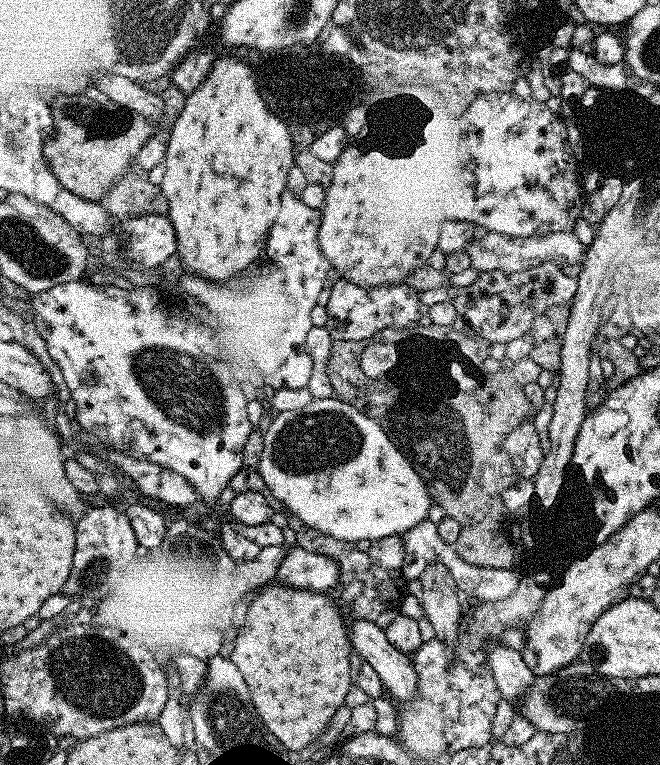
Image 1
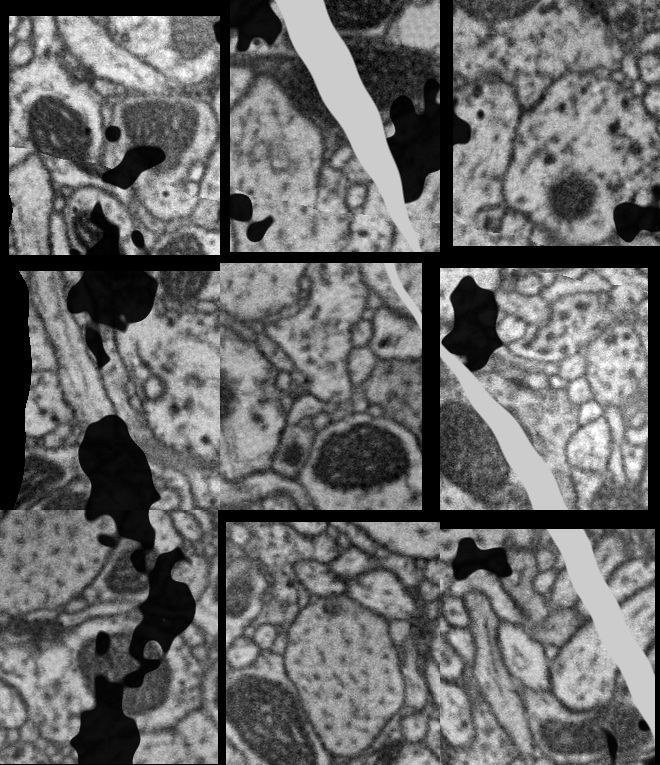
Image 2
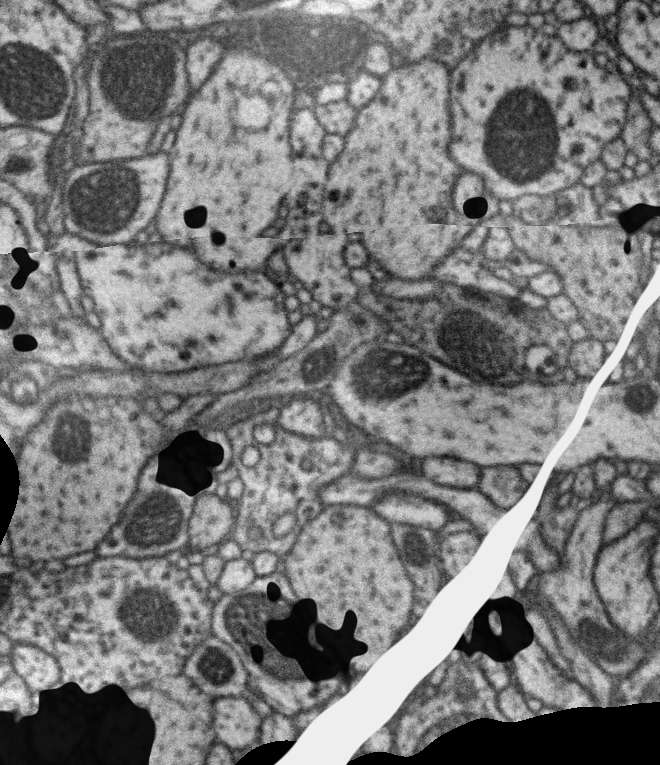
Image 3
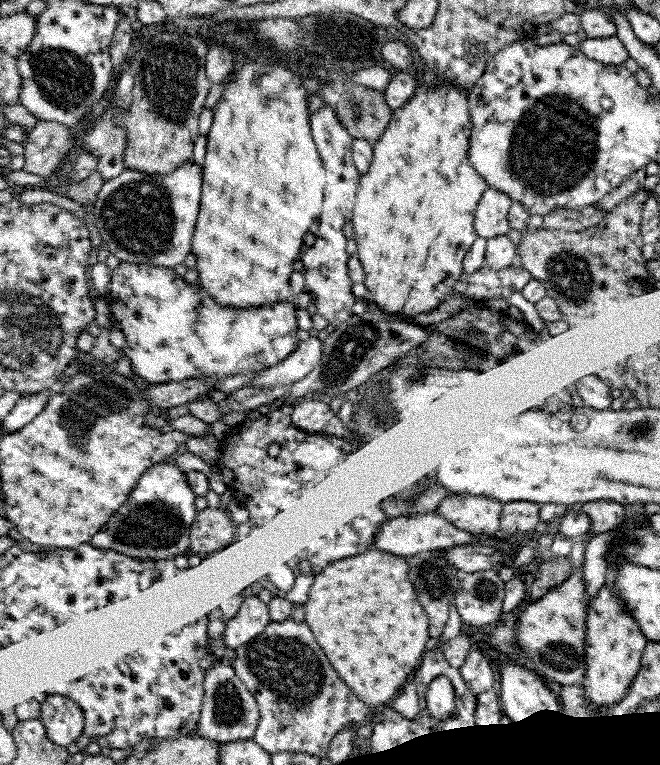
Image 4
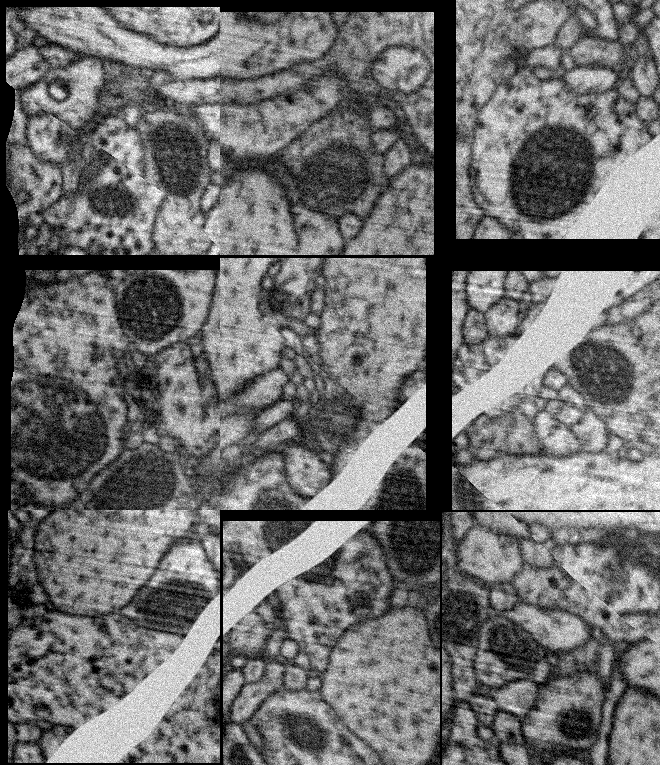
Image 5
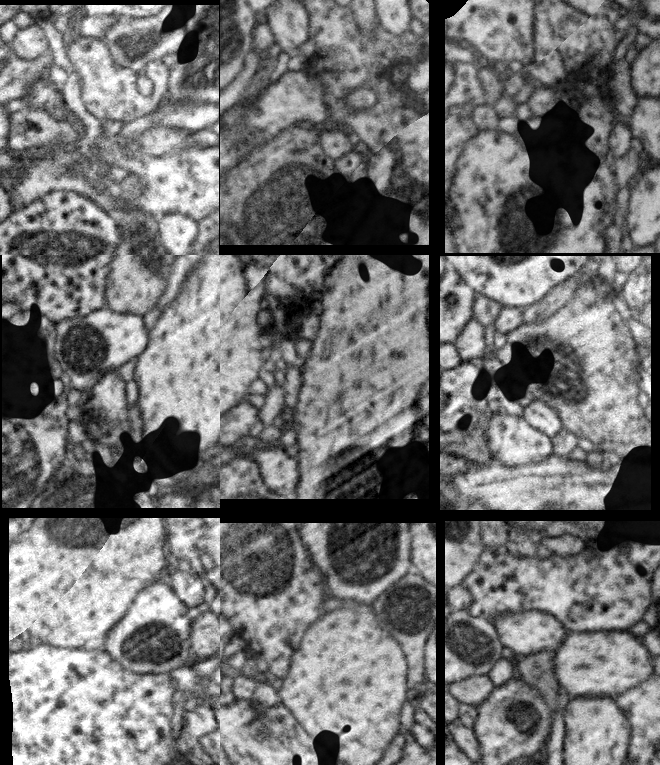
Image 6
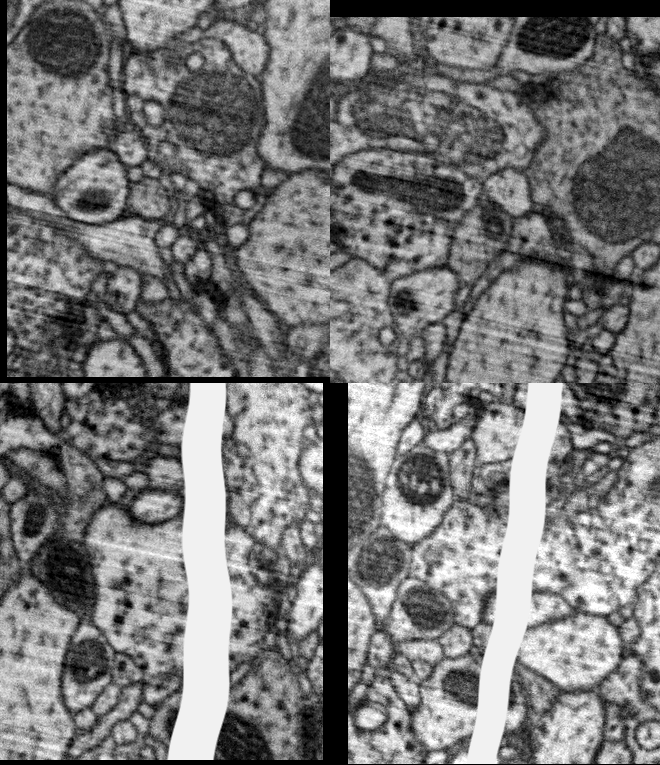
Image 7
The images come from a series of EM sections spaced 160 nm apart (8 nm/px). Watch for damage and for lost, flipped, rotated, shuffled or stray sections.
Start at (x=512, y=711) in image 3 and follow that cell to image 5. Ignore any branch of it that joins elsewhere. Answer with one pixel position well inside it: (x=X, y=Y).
(x=518, y=756)

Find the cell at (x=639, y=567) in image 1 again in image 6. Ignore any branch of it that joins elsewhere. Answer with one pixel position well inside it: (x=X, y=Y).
(x=597, y=736)

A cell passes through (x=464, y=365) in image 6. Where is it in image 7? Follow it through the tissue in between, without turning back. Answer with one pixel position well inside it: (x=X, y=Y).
(x=452, y=400)

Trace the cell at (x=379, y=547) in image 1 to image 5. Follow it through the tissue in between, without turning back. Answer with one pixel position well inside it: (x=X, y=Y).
(x=493, y=559)

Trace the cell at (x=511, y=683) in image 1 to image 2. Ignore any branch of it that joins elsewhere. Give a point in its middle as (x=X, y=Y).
(x=526, y=660)

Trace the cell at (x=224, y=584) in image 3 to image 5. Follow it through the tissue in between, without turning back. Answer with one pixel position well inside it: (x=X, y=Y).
(x=249, y=702)

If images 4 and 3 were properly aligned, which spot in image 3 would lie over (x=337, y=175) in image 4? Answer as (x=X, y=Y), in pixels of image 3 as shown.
(x=308, y=171)

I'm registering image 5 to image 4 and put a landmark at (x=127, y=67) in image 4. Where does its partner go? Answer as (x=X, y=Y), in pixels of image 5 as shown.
(x=122, y=128)

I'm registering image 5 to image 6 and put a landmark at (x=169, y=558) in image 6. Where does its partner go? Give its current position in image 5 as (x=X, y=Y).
(x=197, y=521)

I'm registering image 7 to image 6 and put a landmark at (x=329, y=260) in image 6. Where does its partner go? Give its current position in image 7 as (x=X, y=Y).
(x=637, y=257)

